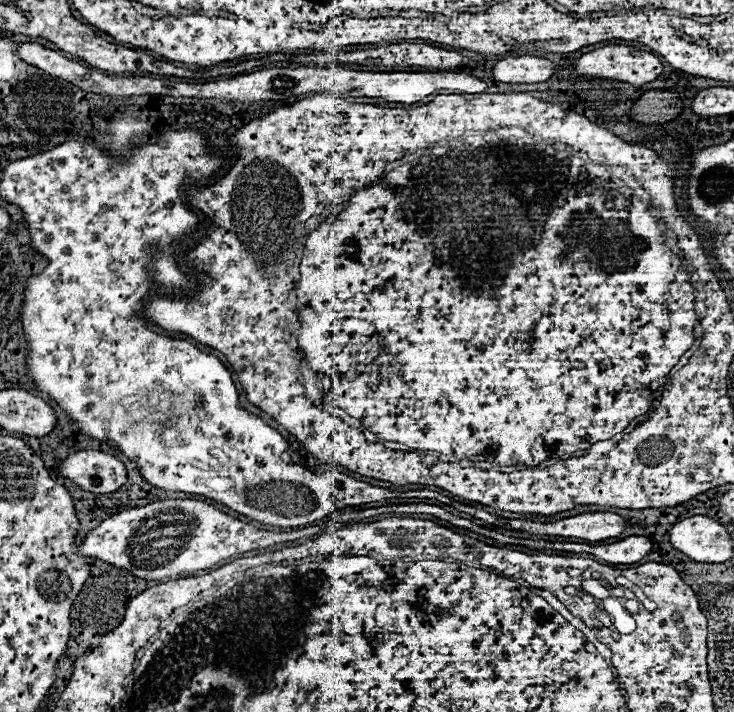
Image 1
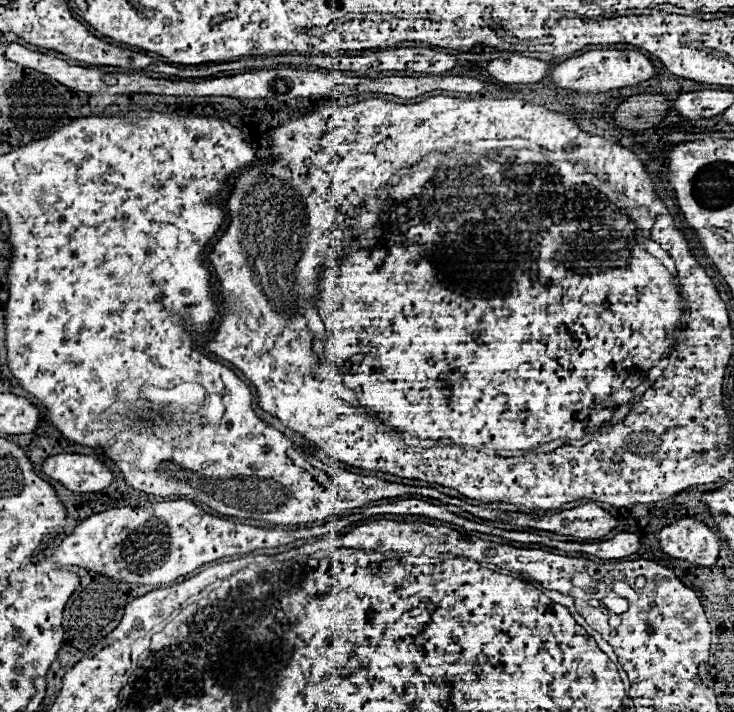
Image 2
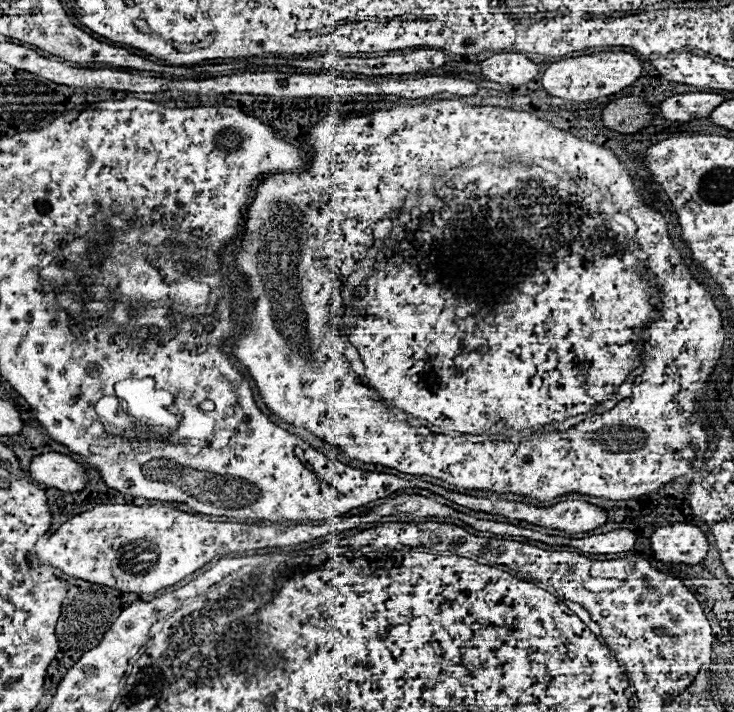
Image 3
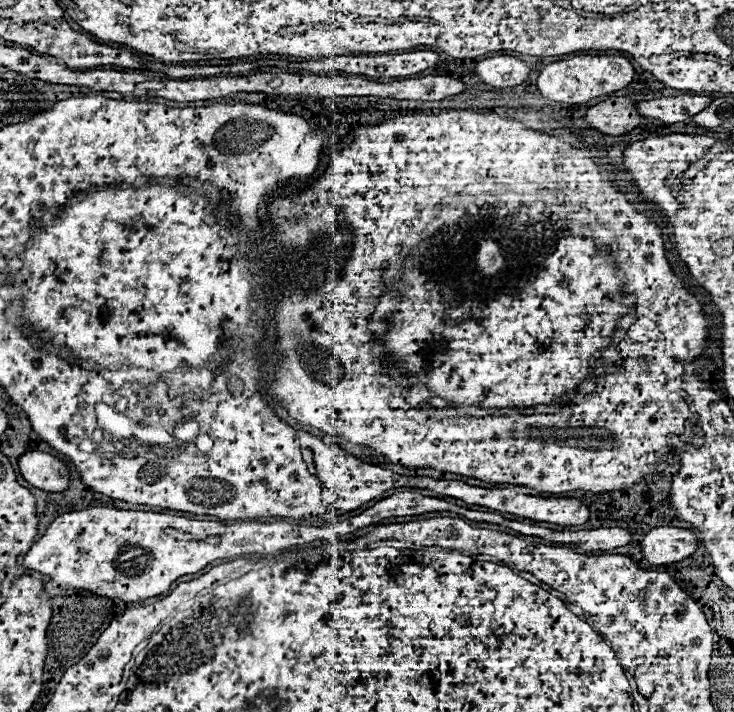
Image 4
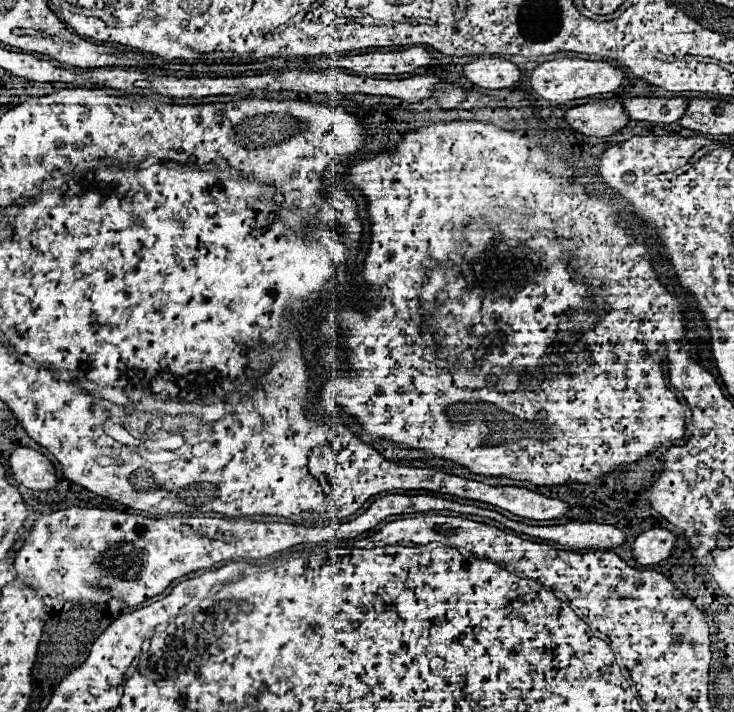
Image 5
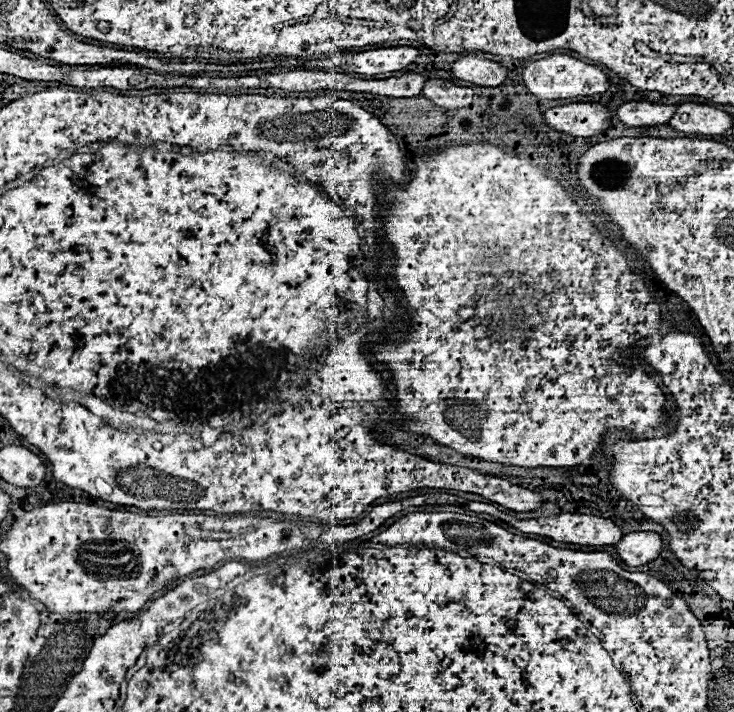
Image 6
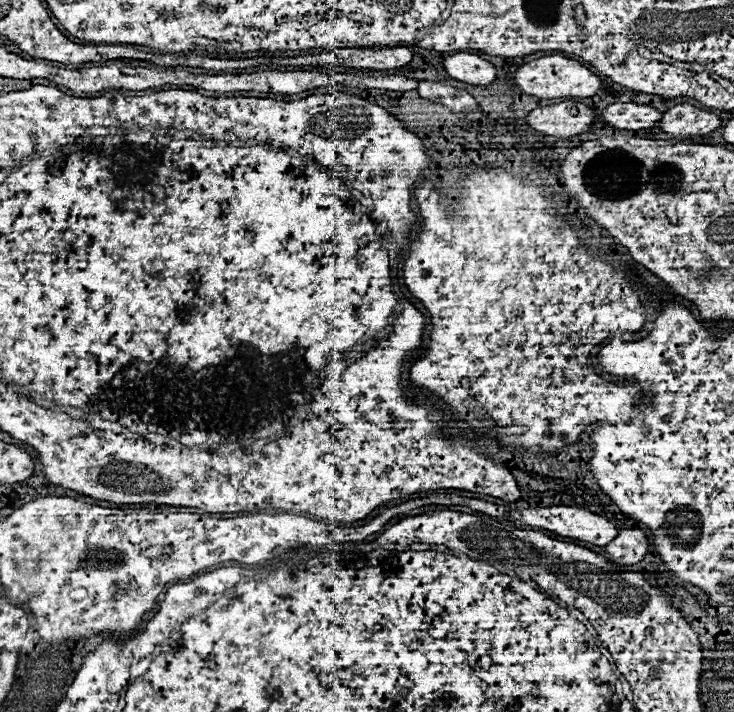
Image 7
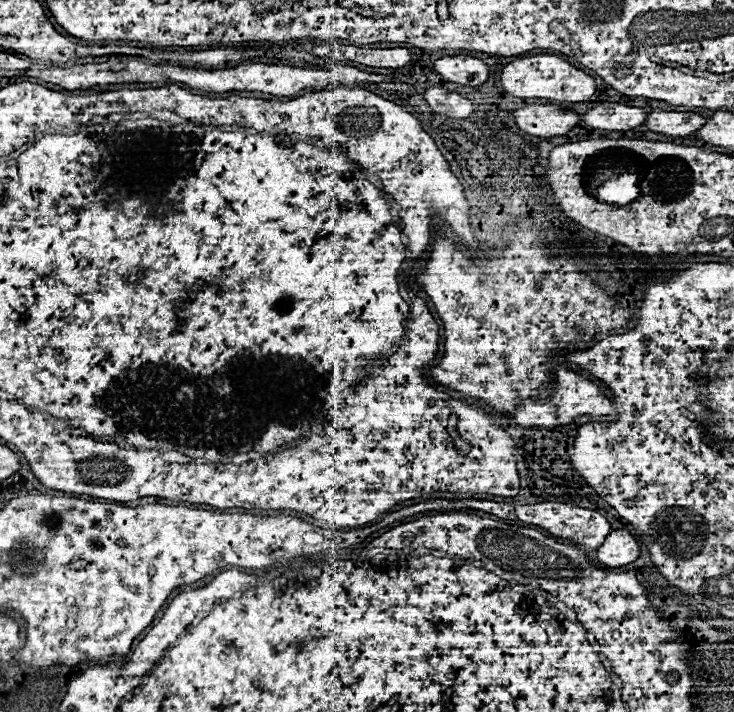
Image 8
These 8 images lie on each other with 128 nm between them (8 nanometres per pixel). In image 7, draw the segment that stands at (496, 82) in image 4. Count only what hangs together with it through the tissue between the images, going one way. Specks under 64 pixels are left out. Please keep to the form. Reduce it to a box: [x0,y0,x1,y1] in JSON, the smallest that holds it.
[444,52,496,86]

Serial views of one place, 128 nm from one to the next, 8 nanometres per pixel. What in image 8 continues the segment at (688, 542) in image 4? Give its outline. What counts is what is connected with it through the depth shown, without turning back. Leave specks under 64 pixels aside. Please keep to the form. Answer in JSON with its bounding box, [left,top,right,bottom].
[596,530,640,568]

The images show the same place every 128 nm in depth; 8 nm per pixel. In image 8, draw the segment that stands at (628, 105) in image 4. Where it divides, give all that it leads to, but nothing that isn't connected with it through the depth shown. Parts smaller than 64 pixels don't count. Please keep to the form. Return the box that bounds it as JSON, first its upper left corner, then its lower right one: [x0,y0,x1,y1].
[512,104,580,138]

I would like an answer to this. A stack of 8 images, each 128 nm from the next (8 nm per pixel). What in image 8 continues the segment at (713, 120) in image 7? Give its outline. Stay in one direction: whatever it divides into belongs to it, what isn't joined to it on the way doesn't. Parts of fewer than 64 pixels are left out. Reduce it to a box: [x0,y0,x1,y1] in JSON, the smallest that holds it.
[644,110,706,136]

